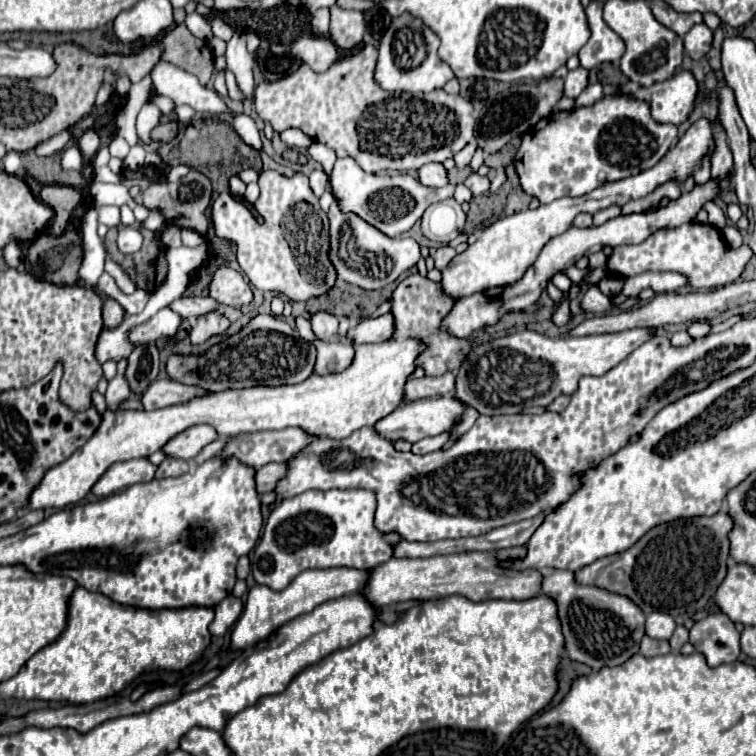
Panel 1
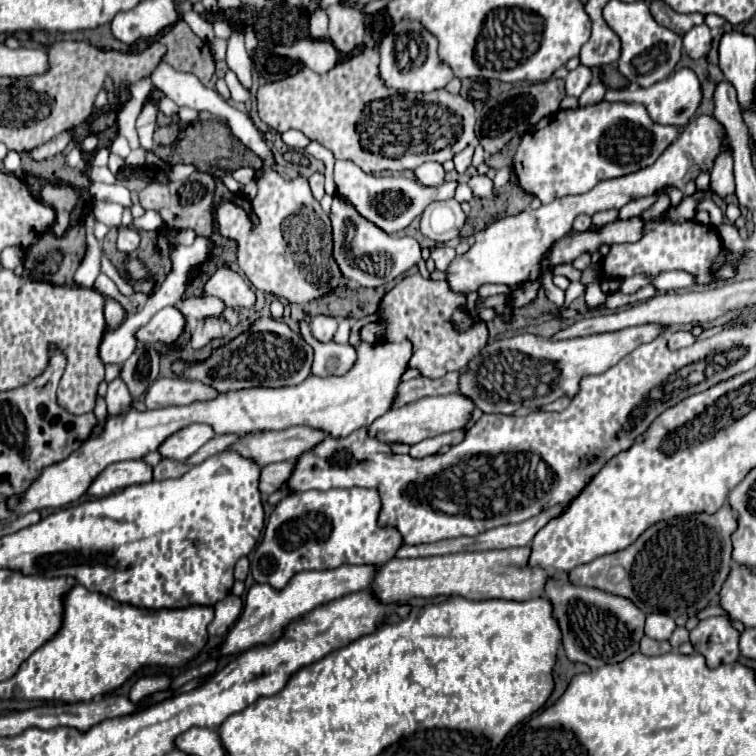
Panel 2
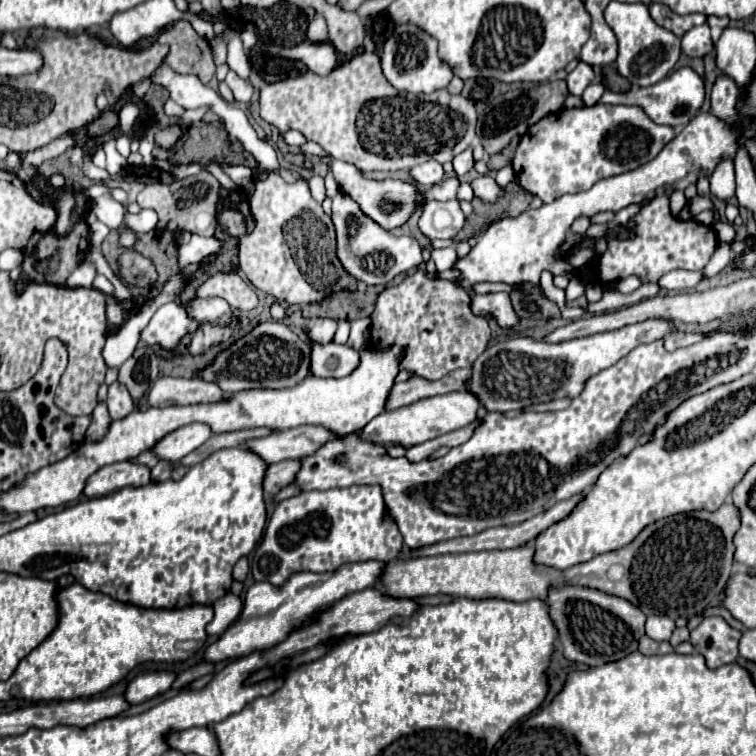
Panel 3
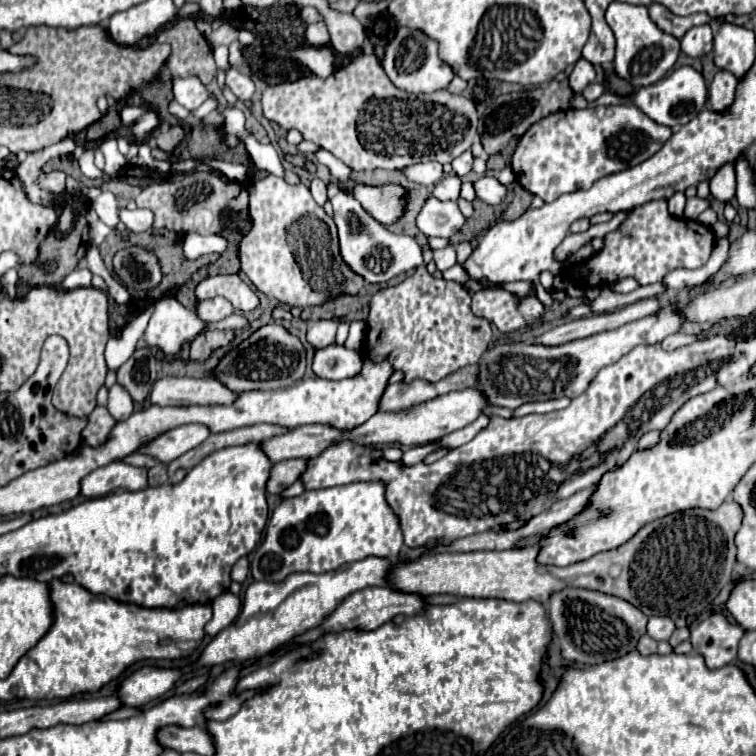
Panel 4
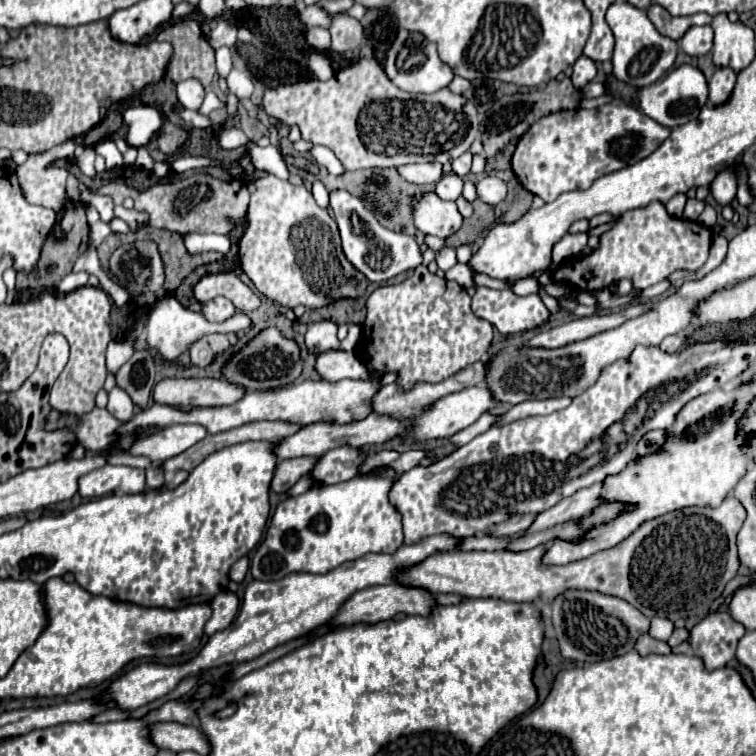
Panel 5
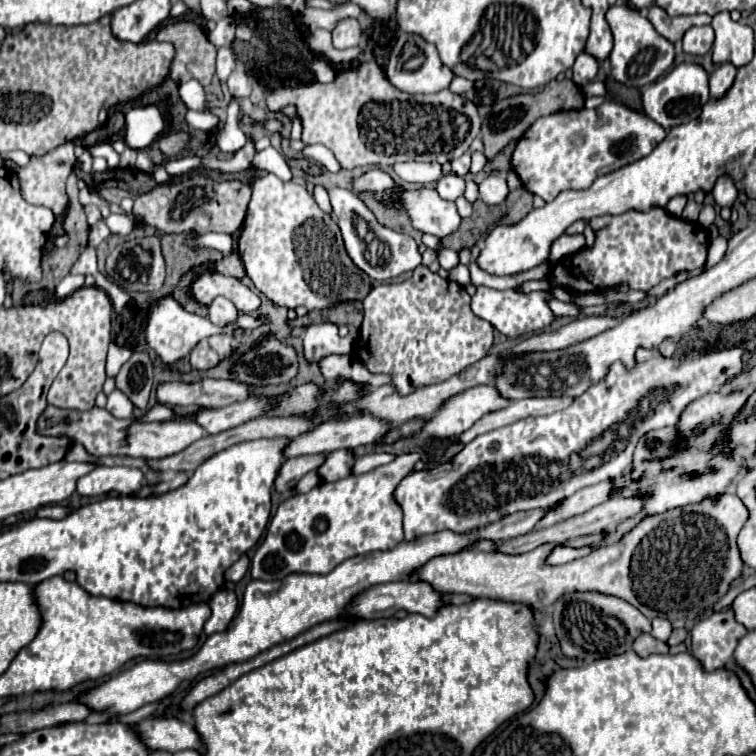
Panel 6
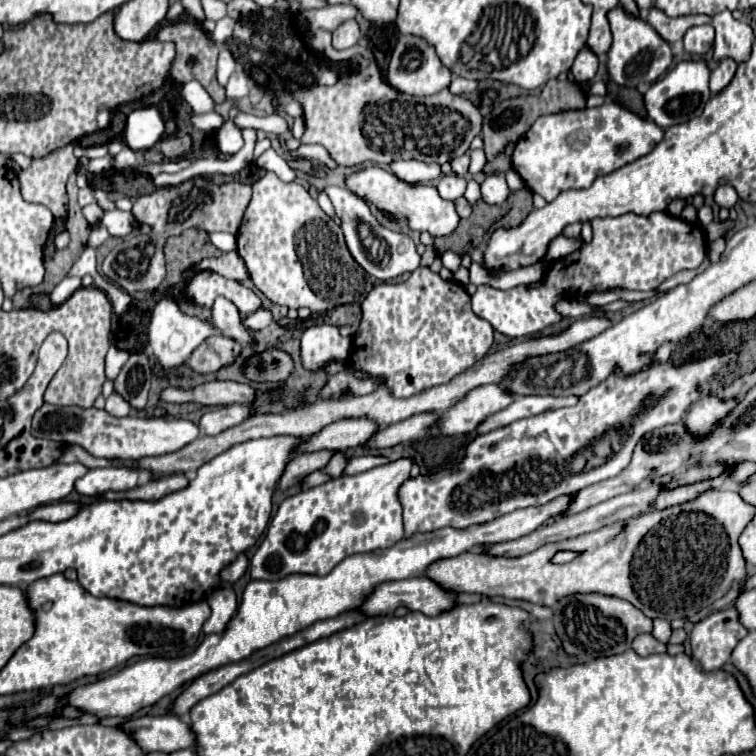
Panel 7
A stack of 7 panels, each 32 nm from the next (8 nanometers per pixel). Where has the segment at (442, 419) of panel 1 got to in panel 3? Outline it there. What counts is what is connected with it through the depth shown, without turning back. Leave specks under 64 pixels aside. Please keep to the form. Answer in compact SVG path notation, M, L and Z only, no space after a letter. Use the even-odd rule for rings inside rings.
M450 392L450 394L442 394L442 396L434 396L434 398L424 398L418 400L410 406L398 408L398 410L388 410L382 412L380 416L376 416L376 420L372 420L370 424L366 424L362 428L364 436L368 436L368 440L376 440L378 444L402 444L402 446L414 446L420 444L424 440L442 436L446 432L458 430L468 426L470 422L476 420L476 410L480 408L476 396L472 396L470 392Z

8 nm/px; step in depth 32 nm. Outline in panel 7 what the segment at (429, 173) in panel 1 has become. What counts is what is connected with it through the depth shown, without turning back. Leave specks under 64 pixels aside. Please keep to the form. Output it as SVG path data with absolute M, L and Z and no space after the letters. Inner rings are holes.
M400 160L396 164L390 164L390 168L400 180L404 180L408 184L428 184L442 176L440 164L436 164L436 162L426 164L426 162L418 162L418 160L406 160L406 162Z

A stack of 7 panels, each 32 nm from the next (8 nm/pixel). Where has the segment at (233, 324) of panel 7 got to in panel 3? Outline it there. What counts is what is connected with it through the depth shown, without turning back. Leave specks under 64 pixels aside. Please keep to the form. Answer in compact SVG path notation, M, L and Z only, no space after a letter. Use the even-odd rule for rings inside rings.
M194 298L188 304L184 304L184 310L192 320L216 322L220 316L230 312L230 306L226 304L226 300L220 298Z

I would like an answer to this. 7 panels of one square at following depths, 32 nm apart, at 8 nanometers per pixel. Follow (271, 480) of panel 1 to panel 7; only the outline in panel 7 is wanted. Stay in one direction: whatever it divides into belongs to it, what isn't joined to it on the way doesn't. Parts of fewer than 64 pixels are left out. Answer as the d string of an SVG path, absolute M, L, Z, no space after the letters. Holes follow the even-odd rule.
M328 450L294 456L294 458L286 464L286 470L284 470L284 474L280 476L280 480L278 480L278 488L280 488L280 490L288 490L290 486L298 484L306 474L324 468L324 464L328 462L328 456L332 456L332 452L328 452Z

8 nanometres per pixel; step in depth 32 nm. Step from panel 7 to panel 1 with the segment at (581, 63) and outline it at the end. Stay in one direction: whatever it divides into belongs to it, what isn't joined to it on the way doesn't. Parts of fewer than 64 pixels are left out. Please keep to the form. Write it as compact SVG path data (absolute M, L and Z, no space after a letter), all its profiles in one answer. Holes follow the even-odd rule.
M576 68L572 72L568 72L566 80L564 80L564 96L566 98L576 98L588 84L588 72L584 72L584 68Z

